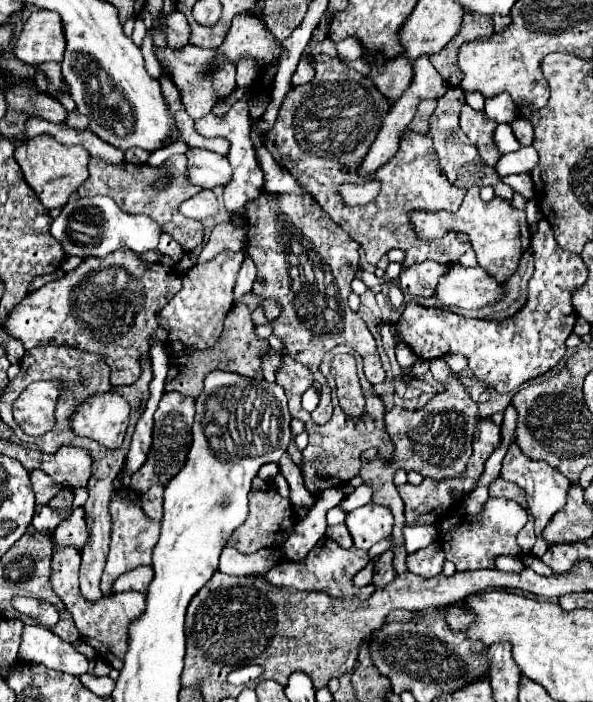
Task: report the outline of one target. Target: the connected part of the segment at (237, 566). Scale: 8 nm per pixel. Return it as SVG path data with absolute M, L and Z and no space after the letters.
M226 547L220 555L220 571L230 575L262 575L270 571L274 563L280 563L282 557L278 549L258 549L258 553L244 555L234 547Z

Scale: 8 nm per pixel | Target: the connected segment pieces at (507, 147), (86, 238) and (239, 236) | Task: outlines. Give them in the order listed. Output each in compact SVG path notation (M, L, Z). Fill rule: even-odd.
M500 123L498 129L496 129L496 145L502 153L512 153L512 151L518 151L522 145L512 139L512 127L510 123Z
M92 197L92 199L74 199L70 201L62 213L52 221L50 235L58 239L66 255L78 255L82 259L86 257L106 257L108 253L116 249L130 249L136 253L146 253L146 251L158 251L158 239L162 235L162 229L154 219L146 215L128 215L124 213L110 197ZM74 207L96 207L102 215L102 223L90 225L90 223L80 223L74 219Z
M230 221L216 225L212 235L210 235L210 241L206 243L206 247L198 255L198 263L206 263L208 259L218 255L226 247L230 251L244 249L246 247L246 229L240 229L234 223L230 223Z

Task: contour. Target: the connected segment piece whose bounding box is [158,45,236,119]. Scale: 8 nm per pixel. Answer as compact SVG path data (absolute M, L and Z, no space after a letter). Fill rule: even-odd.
M190 45L180 51L164 49L164 51L160 51L158 59L162 65L172 69L174 83L180 89L182 103L186 107L186 113L192 119L200 119L200 117L208 115L216 101L228 97L236 89L236 81L234 81L236 67L234 67L234 63L226 63L226 59L218 59L218 49L200 49L196 45ZM210 63L218 63L218 71L214 71L214 75L202 75L202 71L206 71L206 67L210 67Z

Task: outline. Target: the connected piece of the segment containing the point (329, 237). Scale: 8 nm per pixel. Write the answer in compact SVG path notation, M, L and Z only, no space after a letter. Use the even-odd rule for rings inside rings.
M262 193L258 199L248 203L246 213L250 223L246 251L250 253L250 257L258 267L258 277L254 281L252 291L262 297L272 297L282 305L282 315L276 321L272 321L274 335L286 343L288 355L298 363L304 363L314 373L314 379L322 383L320 403L312 411L312 419L318 425L328 423L330 421L330 387L326 383L326 377L318 369L328 351L332 351L336 345L350 345L364 359L366 379L372 385L382 383L386 379L372 333L368 331L366 323L348 307L348 295L352 291L350 283L358 271L360 245L342 227L338 227L330 219L330 215L326 215L322 207L308 195L280 195L278 199L270 199L266 193Z

